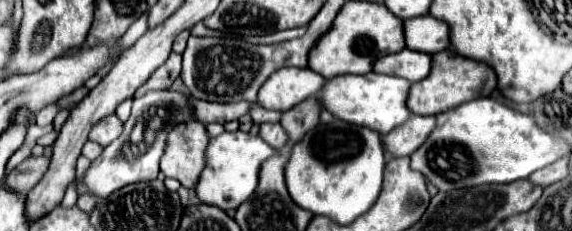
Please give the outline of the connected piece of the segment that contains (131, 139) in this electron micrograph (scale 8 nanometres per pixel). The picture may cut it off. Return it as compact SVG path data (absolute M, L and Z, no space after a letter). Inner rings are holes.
M149 90L139 98L133 98L133 110L129 120L125 122L123 134L113 140L97 160L91 162L83 178L75 180L77 194L91 194L99 198L107 198L111 192L135 184L155 180L159 174L159 158L165 150L167 134L175 124L187 122L191 118L191 106L187 104L187 96L173 90Z

